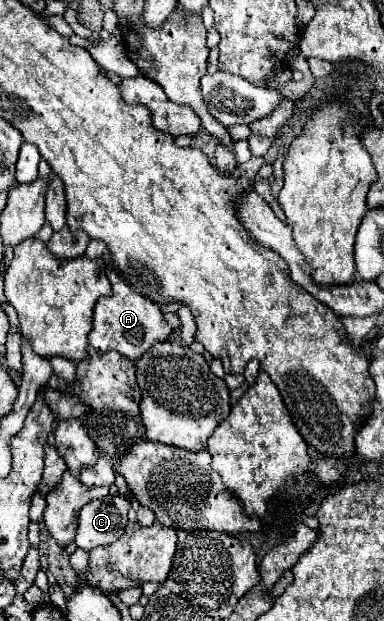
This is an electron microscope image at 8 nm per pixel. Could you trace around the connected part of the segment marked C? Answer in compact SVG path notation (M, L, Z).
M108 494L88 502L78 516L76 546L90 552L96 546L116 542L128 524L128 510L130 500L122 494Z

